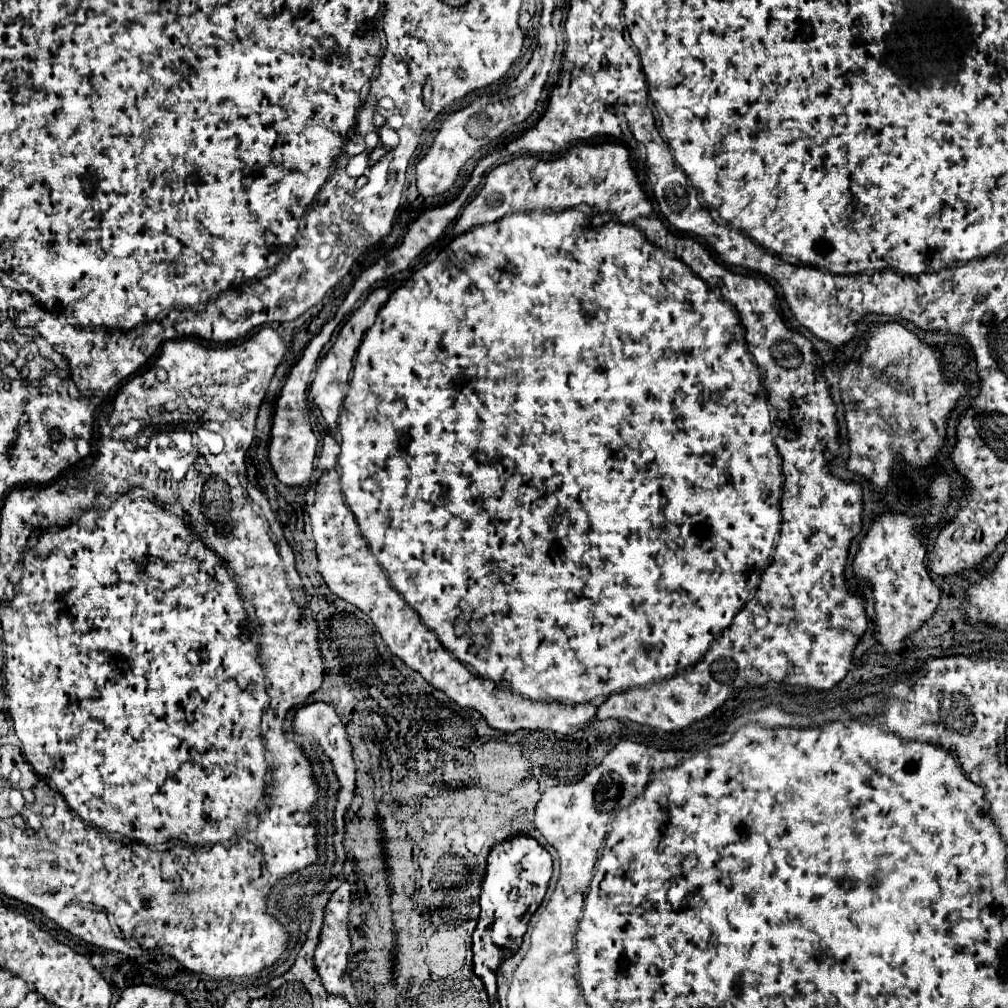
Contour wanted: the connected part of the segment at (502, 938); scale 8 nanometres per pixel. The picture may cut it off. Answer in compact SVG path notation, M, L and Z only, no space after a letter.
M515 835L499 845L495 845L487 859L487 873L481 883L481 915L477 929L473 933L473 969L475 975L485 983L489 1003L495 1005L497 983L495 971L501 963L515 953L511 941L521 941L527 931L531 915L537 911L543 895L547 893L547 883L551 877L551 855L533 837Z

